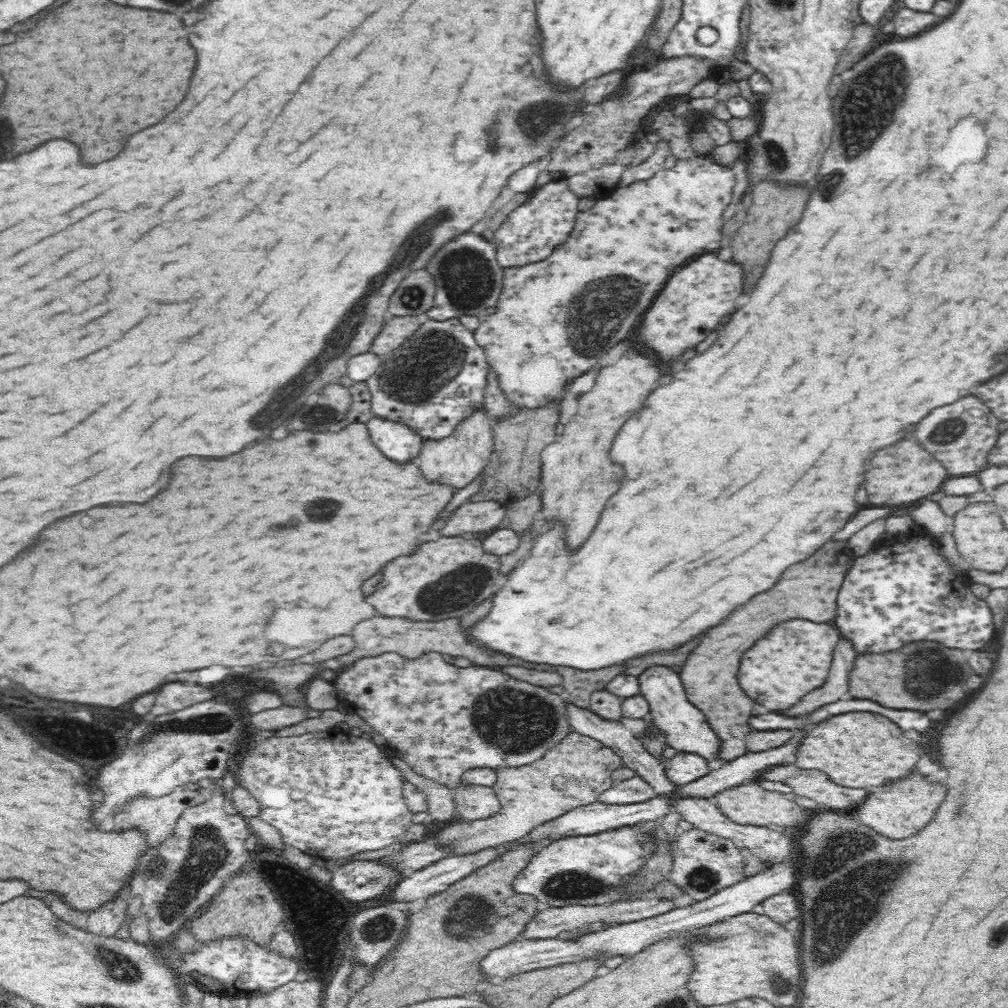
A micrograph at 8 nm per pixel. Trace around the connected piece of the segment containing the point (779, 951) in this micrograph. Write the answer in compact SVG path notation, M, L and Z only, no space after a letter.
M742 913L735 917L728 917L710 926L704 933L718 934L720 940L697 943L696 948L691 948L692 954L698 962L696 972L690 980L690 990L696 1000L704 1006L715 1004L728 1004L732 1000L742 1000L748 997L758 997L768 1000L777 1006L796 1004L796 996L800 996L800 944L784 926L780 926L768 915Z

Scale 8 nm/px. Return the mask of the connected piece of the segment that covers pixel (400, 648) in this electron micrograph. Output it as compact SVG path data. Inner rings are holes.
M376 616L370 620L362 620L354 630L354 640L356 640L356 648L352 649L349 654L335 657L327 660L322 664L322 670L336 671L340 668L352 665L355 660L361 657L378 656L384 652L396 652L402 654L405 658L416 659L416 656L436 650L440 654L452 654L452 657L468 658L474 662L474 665L490 666L490 668L500 668L503 666L516 665L516 660L512 660L506 656L492 656L490 652L484 652L484 648L476 648L474 644L466 642L466 636L460 634L463 626L458 624L460 620L440 620L440 622L418 622L416 620L408 619L408 617L388 617ZM456 630L456 632L454 632Z

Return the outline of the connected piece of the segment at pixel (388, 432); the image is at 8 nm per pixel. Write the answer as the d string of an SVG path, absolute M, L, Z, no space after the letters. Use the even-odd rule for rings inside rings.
M384 420L368 421L370 440L372 444L392 462L404 464L410 462L414 456L418 456L418 450L422 440L415 432L406 429L403 424L396 426L396 422L384 422Z

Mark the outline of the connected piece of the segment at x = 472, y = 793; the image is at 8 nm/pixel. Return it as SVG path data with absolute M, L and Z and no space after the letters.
M459 786L452 791L458 818L475 821L500 812L501 804L493 787Z

